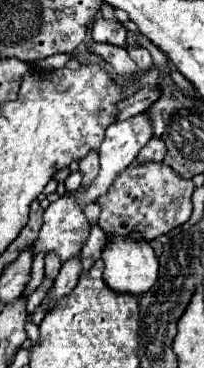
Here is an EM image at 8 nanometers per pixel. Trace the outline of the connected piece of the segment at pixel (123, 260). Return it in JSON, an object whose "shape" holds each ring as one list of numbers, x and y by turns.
{"shape":[[115,235,109,241,109,245,105,247,101,259,105,261,105,273,103,273,105,283,115,293,127,293,127,295,133,295,133,297,141,297,157,281,159,261,157,261,157,257,155,257,155,253,153,253,153,249,149,247,147,241,133,241,133,239]]}

